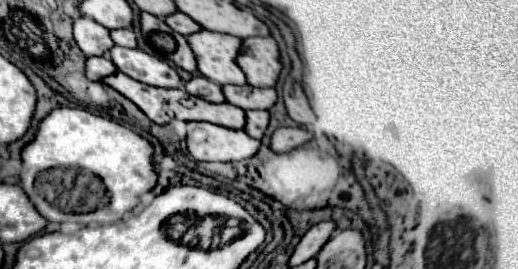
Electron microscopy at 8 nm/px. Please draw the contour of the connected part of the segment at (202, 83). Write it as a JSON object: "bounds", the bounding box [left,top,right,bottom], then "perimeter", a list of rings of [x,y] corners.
{"bounds":[184,76,224,104],"perimeter":[[[194,76],[192,80],[188,80],[184,84],[184,90],[190,94],[190,96],[198,96],[198,98],[206,98],[206,102],[214,102],[214,104],[220,104],[224,102],[224,96],[220,92],[220,86],[210,82],[208,78],[204,76]]]}

